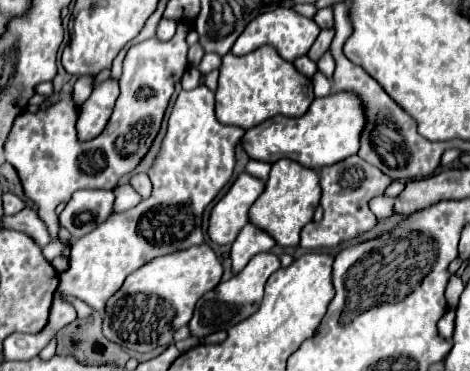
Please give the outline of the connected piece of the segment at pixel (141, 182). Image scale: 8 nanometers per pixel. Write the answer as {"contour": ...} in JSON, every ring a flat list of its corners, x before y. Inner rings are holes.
{"contour":[[135,174,135,176,131,176,131,186,143,196,143,198,147,198,149,194,151,194,151,180,149,180,149,176,147,174]]}

